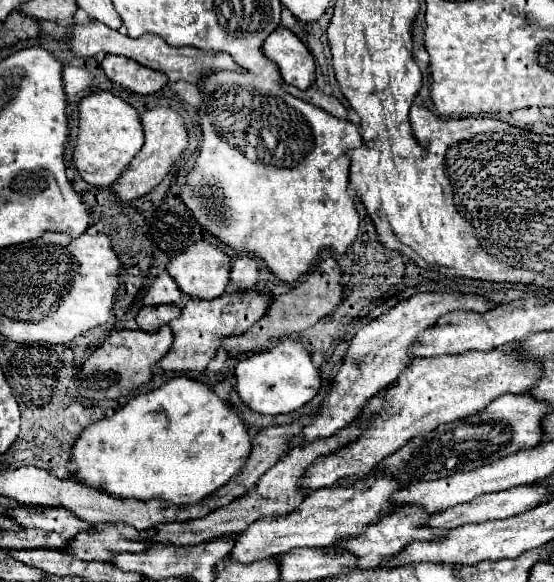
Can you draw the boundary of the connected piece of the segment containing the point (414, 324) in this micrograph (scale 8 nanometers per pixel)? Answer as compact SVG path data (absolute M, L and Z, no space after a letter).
M422 292L408 300L402 300L398 306L394 306L388 314L382 314L374 318L370 324L366 324L352 340L348 354L344 358L344 364L340 372L334 378L334 386L328 394L328 398L322 402L322 408L314 422L300 432L292 440L292 444L304 444L310 440L316 440L320 436L332 436L338 428L344 428L352 422L352 418L358 418L364 406L370 398L380 396L404 368L414 360L412 356L412 344L416 344L416 336L420 332L426 332L428 328L436 328L436 320L448 312L488 312L496 308L494 302L490 302L484 296L478 294L464 294L464 292Z

